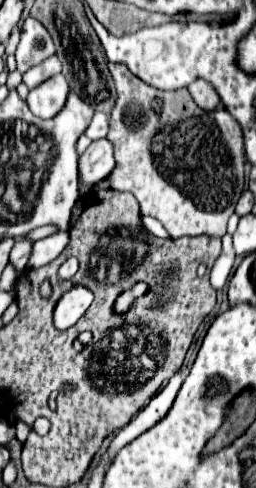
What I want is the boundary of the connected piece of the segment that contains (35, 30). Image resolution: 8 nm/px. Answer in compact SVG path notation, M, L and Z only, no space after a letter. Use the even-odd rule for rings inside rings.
M26 18L24 26L22 26L20 44L16 50L18 70L24 74L32 66L38 66L46 58L54 56L54 52L56 52L56 48L54 48L54 42L52 42L48 30L38 20Z

